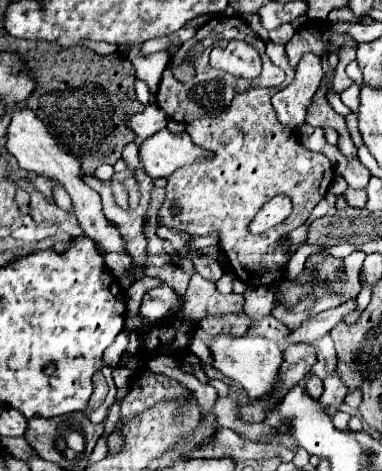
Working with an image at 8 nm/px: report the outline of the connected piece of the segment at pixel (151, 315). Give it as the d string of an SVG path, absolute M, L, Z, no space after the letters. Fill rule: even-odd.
M161 284L159 288L153 288L147 292L141 304L143 318L147 320L163 320L173 308L181 304L181 296L167 284Z

